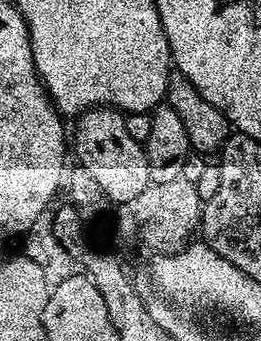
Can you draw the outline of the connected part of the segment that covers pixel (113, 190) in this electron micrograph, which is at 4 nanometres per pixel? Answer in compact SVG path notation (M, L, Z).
M94 106L85 109L76 120L77 129L71 132L71 148L77 151L76 163L99 182L104 199L114 200L113 204L118 206L137 198L151 183L149 163L143 145L127 134L125 116L115 108Z

